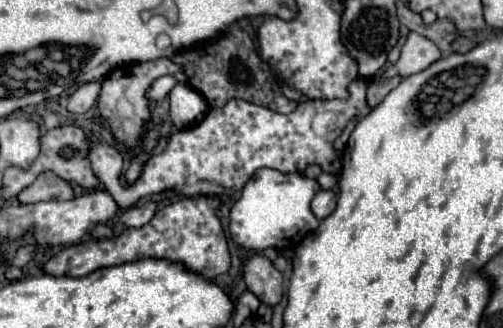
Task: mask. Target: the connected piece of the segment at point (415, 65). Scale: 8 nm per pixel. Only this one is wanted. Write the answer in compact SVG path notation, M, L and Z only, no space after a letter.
M409 32L399 60L393 66L389 66L389 72L383 72L381 78L383 80L385 80L385 76L403 76L405 78L405 76L411 76L411 74L417 74L417 72L429 68L433 62L437 62L441 58L443 58L441 50L431 40Z

